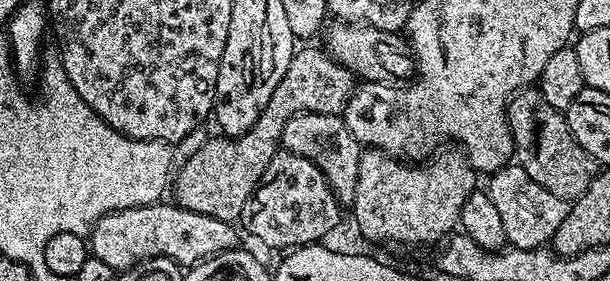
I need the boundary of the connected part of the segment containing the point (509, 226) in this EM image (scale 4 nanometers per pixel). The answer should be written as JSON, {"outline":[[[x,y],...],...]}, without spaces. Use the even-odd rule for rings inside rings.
{"outline":[[[519,165],[500,167],[488,176],[487,194],[495,204],[495,210],[503,221],[503,233],[508,246],[519,249],[535,249],[544,247],[552,240],[555,229],[563,225],[563,217],[567,217],[569,203],[555,197],[555,193],[547,193],[543,185],[531,181],[527,173]]]}

